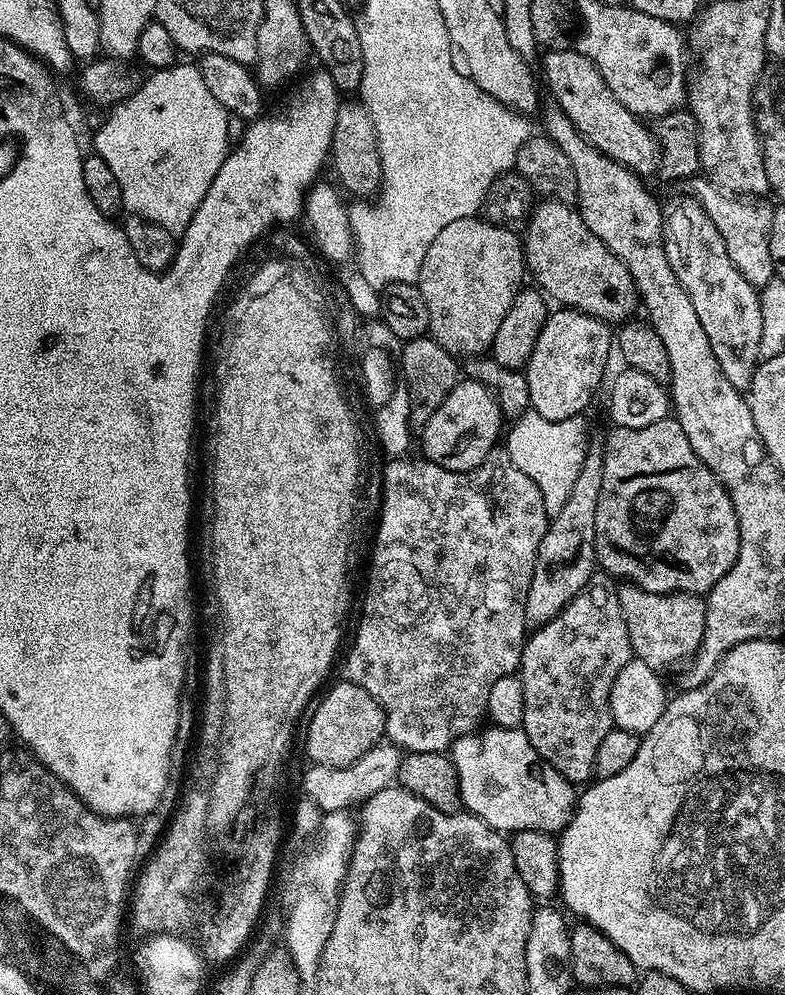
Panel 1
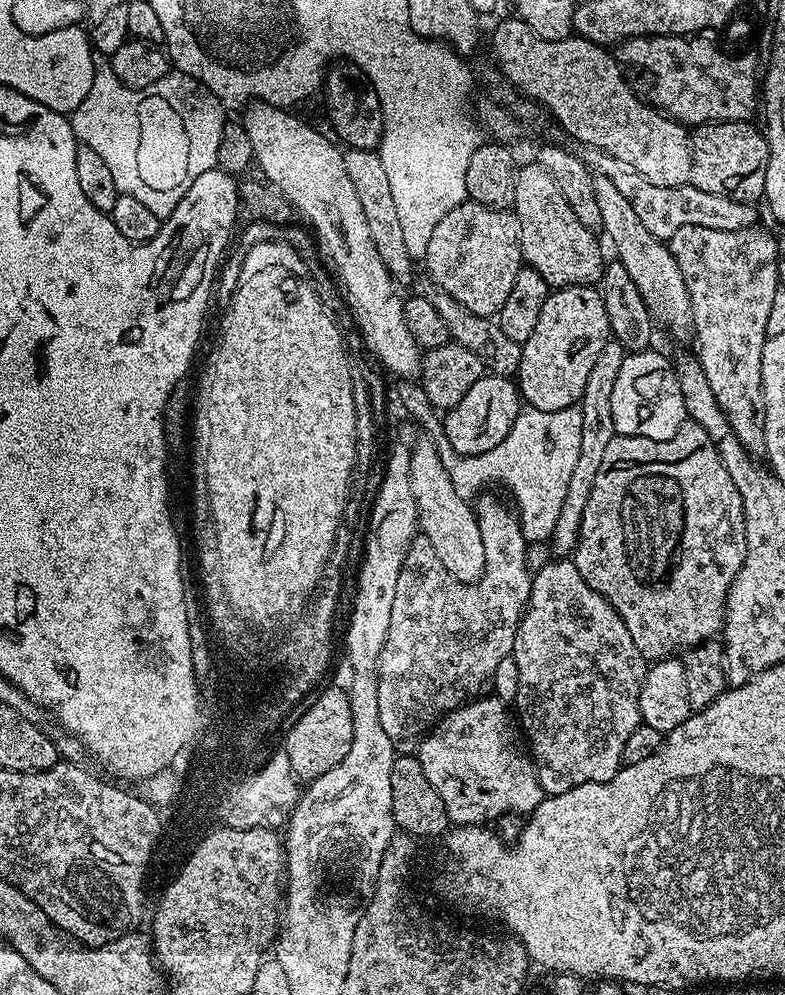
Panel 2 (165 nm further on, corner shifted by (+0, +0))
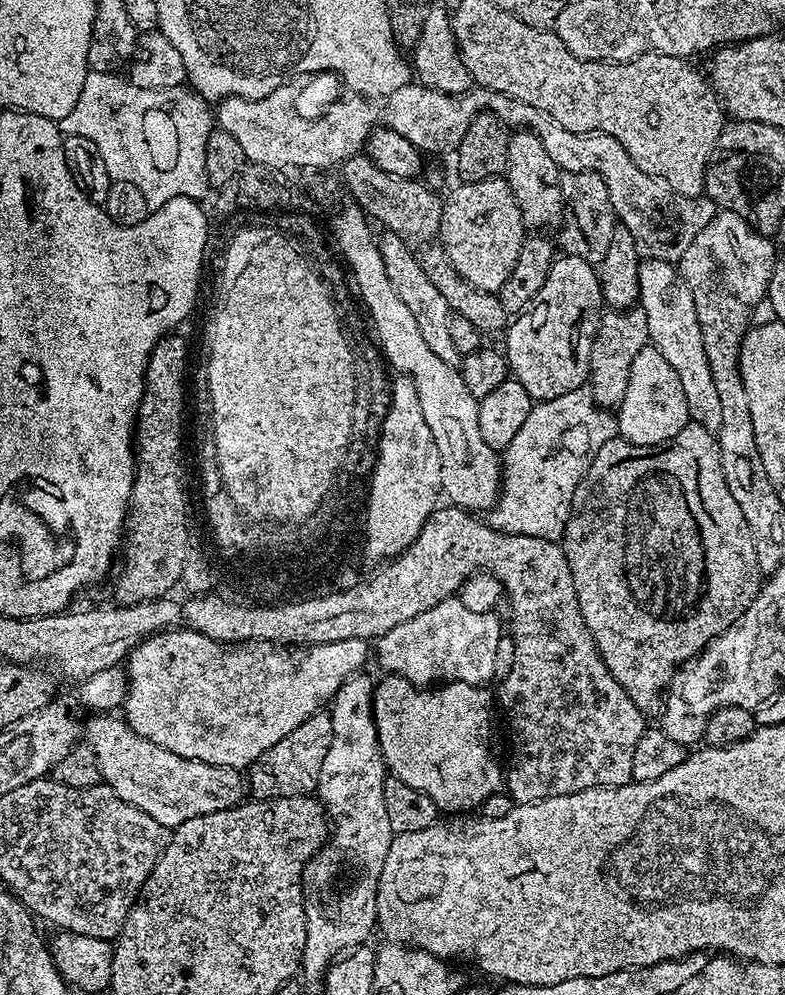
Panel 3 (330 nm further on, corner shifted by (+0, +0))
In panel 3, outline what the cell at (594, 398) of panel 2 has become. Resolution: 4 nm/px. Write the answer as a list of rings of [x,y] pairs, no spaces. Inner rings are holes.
[[[641,308],[617,309],[603,313],[594,342],[590,346],[587,387],[594,402],[601,408],[619,409],[622,398],[626,398],[626,385],[630,382],[630,366],[638,358],[638,350],[649,347],[648,323]]]

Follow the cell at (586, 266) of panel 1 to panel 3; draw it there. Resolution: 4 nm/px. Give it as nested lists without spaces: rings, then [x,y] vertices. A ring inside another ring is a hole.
[[[516,130],[509,135],[503,177],[514,194],[514,202],[518,202],[525,229],[559,229],[565,223],[566,209],[564,195],[560,189],[560,174],[560,168],[554,158],[550,158],[546,146],[542,146],[542,140],[536,134],[527,130]]]

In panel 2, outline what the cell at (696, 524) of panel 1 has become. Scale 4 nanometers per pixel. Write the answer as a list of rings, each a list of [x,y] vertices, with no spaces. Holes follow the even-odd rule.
[[[691,418],[685,419],[684,425],[669,440],[655,440],[641,436],[622,436],[617,434],[606,446],[606,455],[602,457],[602,466],[598,474],[594,474],[594,488],[590,490],[590,498],[582,514],[582,524],[578,530],[576,548],[570,553],[570,559],[576,564],[578,574],[598,594],[602,594],[618,610],[622,622],[626,622],[626,630],[630,630],[630,638],[634,638],[634,646],[643,654],[645,661],[655,662],[673,655],[675,648],[687,650],[699,646],[705,640],[713,639],[723,629],[724,607],[730,586],[744,564],[746,558],[746,522],[744,521],[744,503],[742,494],[738,494],[738,486],[734,486],[734,478],[722,462],[716,441],[706,434],[700,424]]]

